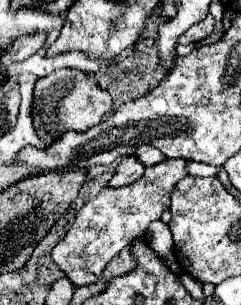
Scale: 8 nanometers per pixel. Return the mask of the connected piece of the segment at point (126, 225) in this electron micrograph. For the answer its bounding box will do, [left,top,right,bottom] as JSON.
[51,159,187,287]

